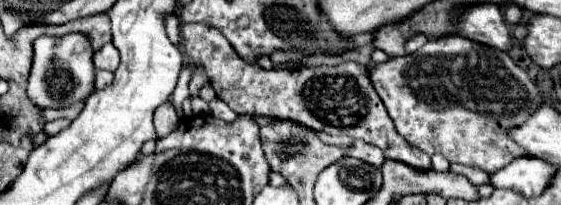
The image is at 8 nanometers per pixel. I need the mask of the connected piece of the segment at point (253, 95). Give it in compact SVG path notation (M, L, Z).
M182 24L182 52L192 64L202 62L210 84L214 82L218 98L224 100L236 114L290 118L318 132L346 134L374 144L382 150L384 160L402 162L422 172L432 168L428 154L414 150L414 146L398 138L398 132L394 130L394 124L370 82L368 66L344 62L338 66L300 70L264 70L260 64L248 64L238 58L226 36L210 24Z

